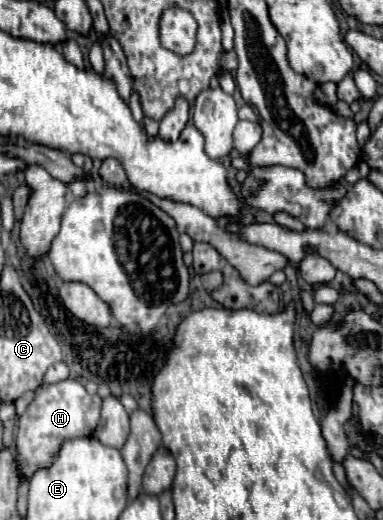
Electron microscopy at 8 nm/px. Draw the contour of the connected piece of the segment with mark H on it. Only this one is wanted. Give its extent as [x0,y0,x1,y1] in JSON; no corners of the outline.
[16,379,102,477]

